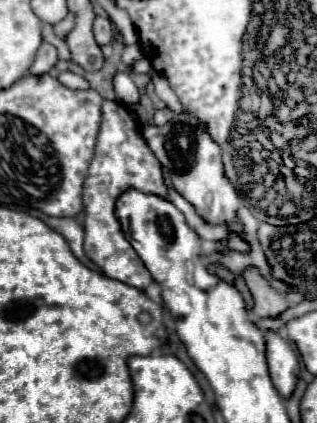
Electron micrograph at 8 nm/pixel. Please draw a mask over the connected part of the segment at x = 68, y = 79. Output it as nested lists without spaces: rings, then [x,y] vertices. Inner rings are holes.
[[[60,72],[58,80],[60,80],[66,88],[76,88],[76,90],[88,90],[88,88],[90,88],[88,80],[86,80],[84,76],[74,74],[74,72]]]

